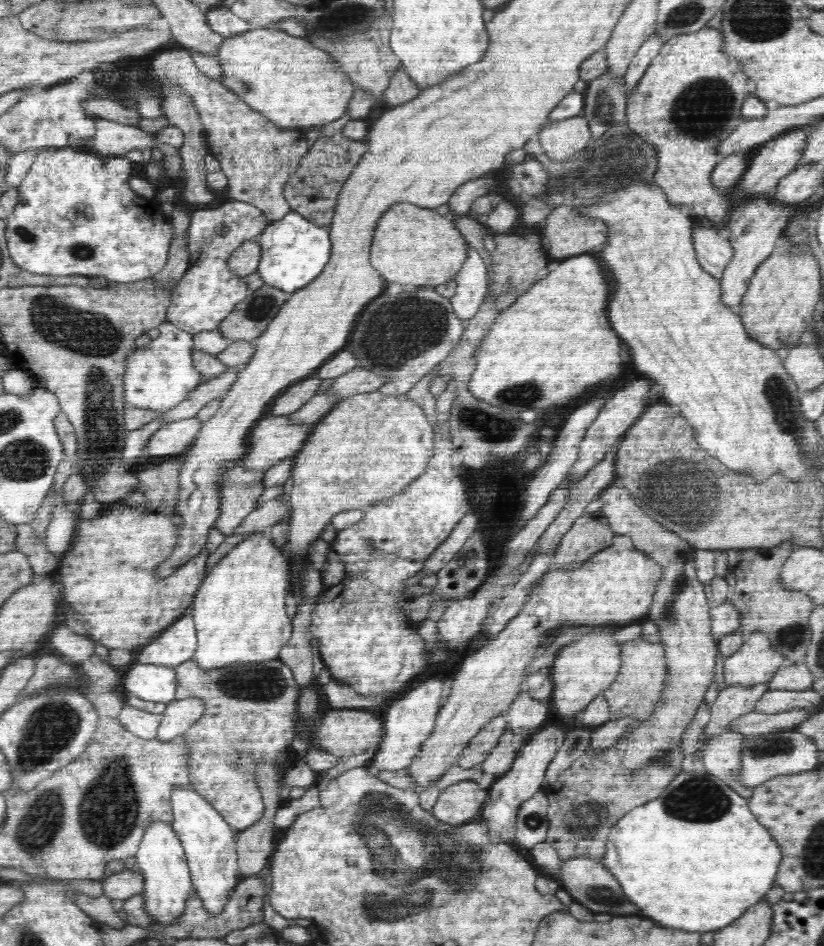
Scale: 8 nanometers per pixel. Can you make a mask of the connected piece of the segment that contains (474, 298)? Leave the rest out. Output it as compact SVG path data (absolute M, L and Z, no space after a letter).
M469 246L468 258L456 276L456 291L451 297L454 314L469 323L488 296L488 267L476 250Z

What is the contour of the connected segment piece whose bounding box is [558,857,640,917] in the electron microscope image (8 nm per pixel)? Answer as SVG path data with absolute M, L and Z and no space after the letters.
M574 857L560 864L558 875L561 879L561 887L565 889L573 900L582 904L592 914L610 914L626 916L626 914L638 914L640 907L634 906L630 900L626 900L626 894L622 892L622 885L616 877L610 874L610 870L596 859L588 857Z

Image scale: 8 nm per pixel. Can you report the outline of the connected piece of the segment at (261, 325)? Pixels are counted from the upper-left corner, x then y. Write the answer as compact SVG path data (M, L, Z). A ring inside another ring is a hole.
M263 285L236 304L218 329L231 343L254 342L264 332L272 318L278 314L291 294L292 292Z

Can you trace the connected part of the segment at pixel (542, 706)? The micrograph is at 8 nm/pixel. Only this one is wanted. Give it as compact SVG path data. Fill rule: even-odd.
M524 687L507 714L511 717L509 728L516 734L528 733L526 735L528 737L546 724L548 701L532 699Z

